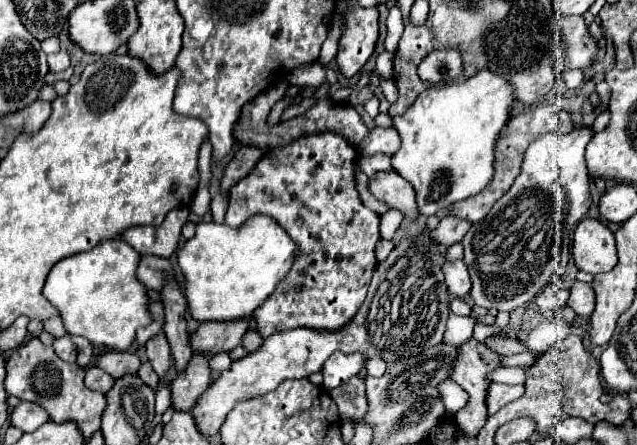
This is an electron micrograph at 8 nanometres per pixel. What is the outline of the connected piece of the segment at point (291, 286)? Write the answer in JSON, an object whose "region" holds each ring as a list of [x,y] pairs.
{"region":[[[336,132],[302,136],[290,142],[288,146],[268,150],[250,174],[230,188],[230,200],[226,212],[228,226],[240,228],[252,216],[264,214],[276,220],[286,230],[286,234],[290,234],[290,238],[298,244],[298,258],[294,260],[290,272],[282,278],[282,284],[278,284],[278,288],[270,294],[266,304],[258,308],[258,312],[254,312],[256,330],[260,336],[268,338],[274,332],[284,332],[294,328],[334,332],[350,324],[350,320],[362,306],[372,280],[372,272],[378,264],[374,248],[376,242],[380,240],[378,234],[380,216],[370,208],[366,208],[358,196],[354,184],[356,156],[358,156],[356,148],[350,146],[346,138]]]}

